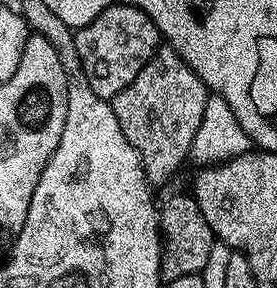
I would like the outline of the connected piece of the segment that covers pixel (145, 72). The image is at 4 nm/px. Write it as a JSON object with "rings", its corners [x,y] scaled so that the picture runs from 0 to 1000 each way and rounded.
{"rings":[[[588,153],[560,177],[538,222],[495,250],[495,278],[480,278],[466,306],[437,306],[437,319],[397,344],[422,431],[437,431],[451,486],[466,486],[498,528],[549,649],[596,642],[657,583],[661,559],[679,559],[697,472],[711,472],[751,337],[751,306],[711,250],[682,236],[621,160]]]}

